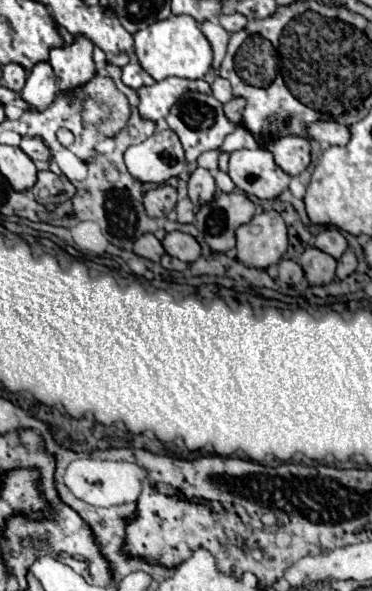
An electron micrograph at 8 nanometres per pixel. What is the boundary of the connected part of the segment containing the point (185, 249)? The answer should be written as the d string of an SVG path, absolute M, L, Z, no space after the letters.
M182 232L166 234L162 240L162 246L170 256L188 264L192 264L200 256L200 244L192 236L182 234Z

